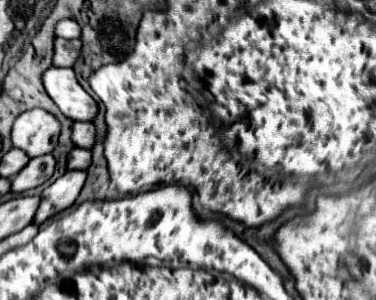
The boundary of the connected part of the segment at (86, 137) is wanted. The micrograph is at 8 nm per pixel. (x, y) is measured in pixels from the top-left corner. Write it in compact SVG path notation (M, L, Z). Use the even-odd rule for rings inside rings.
M73 123L73 137L77 147L93 149L95 145L95 125L93 123Z

